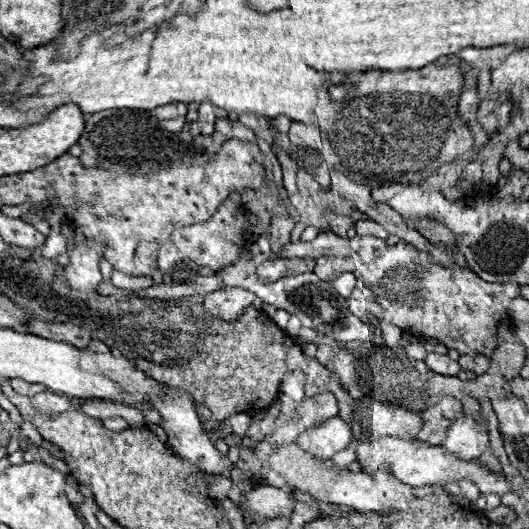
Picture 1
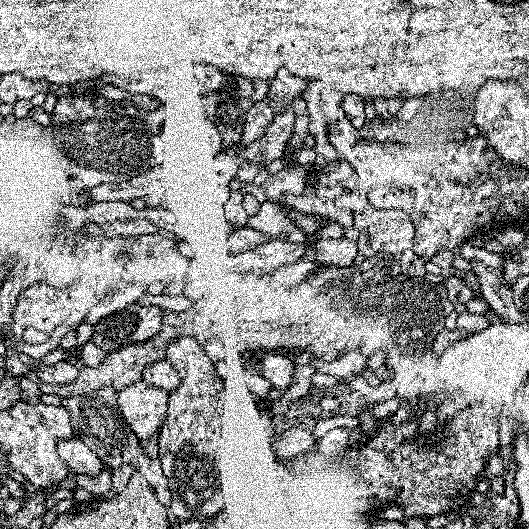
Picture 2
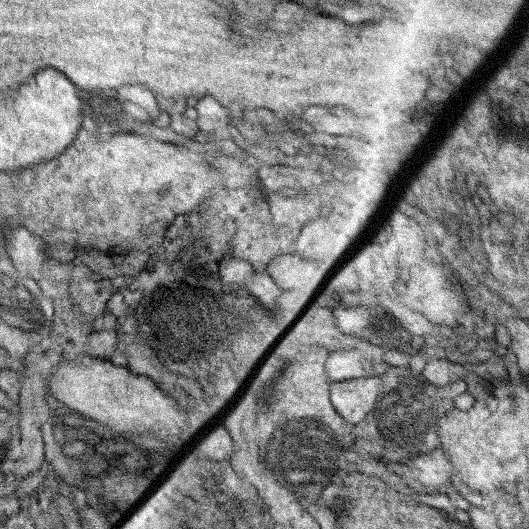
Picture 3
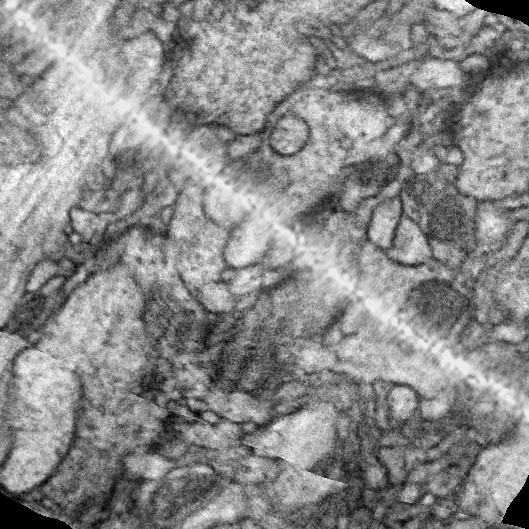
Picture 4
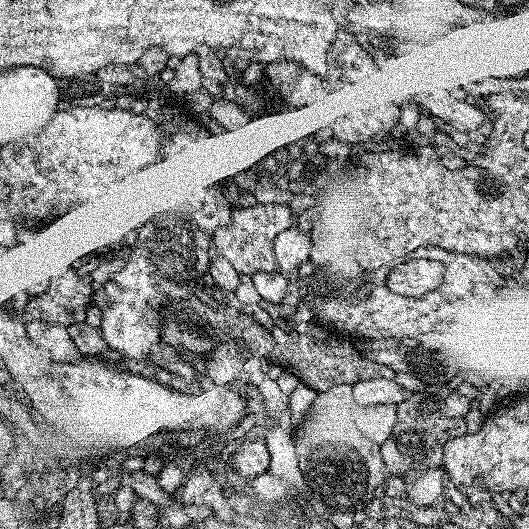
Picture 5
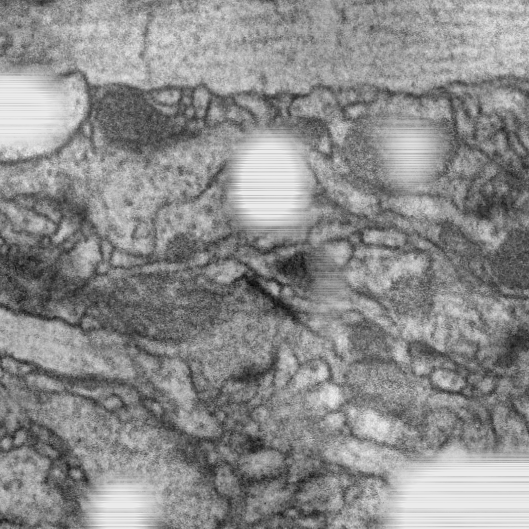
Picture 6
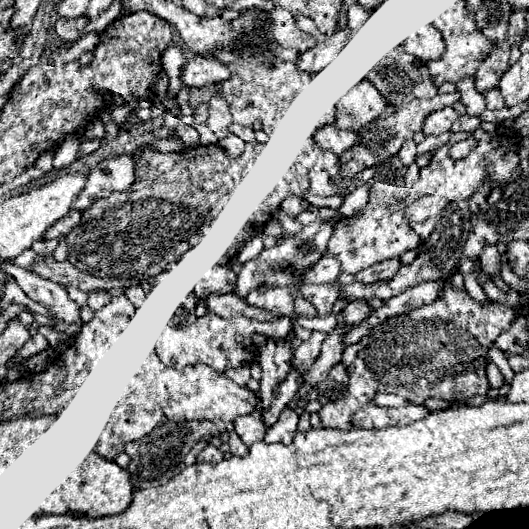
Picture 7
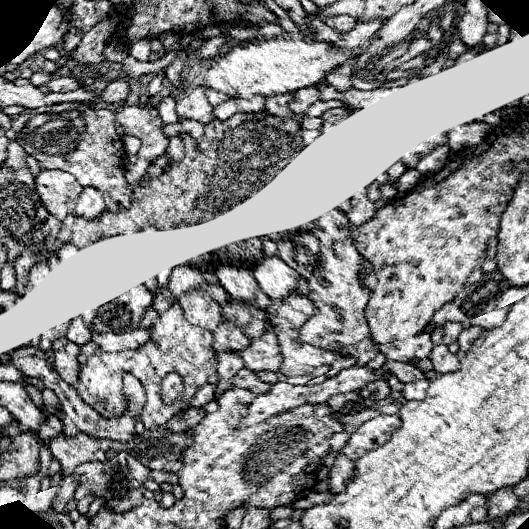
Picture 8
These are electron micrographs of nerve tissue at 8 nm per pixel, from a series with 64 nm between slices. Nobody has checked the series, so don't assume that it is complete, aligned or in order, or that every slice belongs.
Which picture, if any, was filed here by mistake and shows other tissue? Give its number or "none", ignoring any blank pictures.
none

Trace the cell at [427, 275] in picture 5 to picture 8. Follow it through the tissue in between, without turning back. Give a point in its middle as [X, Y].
[171, 387]

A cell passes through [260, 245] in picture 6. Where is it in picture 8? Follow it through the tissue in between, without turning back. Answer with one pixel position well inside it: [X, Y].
[261, 357]

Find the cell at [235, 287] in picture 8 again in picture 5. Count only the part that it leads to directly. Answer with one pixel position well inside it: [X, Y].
[250, 294]

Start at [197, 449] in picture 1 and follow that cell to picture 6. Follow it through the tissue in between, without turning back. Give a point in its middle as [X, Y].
[171, 376]

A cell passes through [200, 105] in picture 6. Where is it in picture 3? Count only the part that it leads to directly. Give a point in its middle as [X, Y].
[213, 117]

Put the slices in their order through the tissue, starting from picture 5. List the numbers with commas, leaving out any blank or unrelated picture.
5, 4, 3, 8, 2, 7, 6, 1

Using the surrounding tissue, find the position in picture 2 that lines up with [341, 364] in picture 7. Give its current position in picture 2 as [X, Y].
[226, 142]

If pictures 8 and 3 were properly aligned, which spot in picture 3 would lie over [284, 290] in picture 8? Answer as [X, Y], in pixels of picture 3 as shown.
[240, 267]

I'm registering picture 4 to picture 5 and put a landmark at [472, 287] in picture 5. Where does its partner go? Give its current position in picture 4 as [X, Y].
[323, 104]

